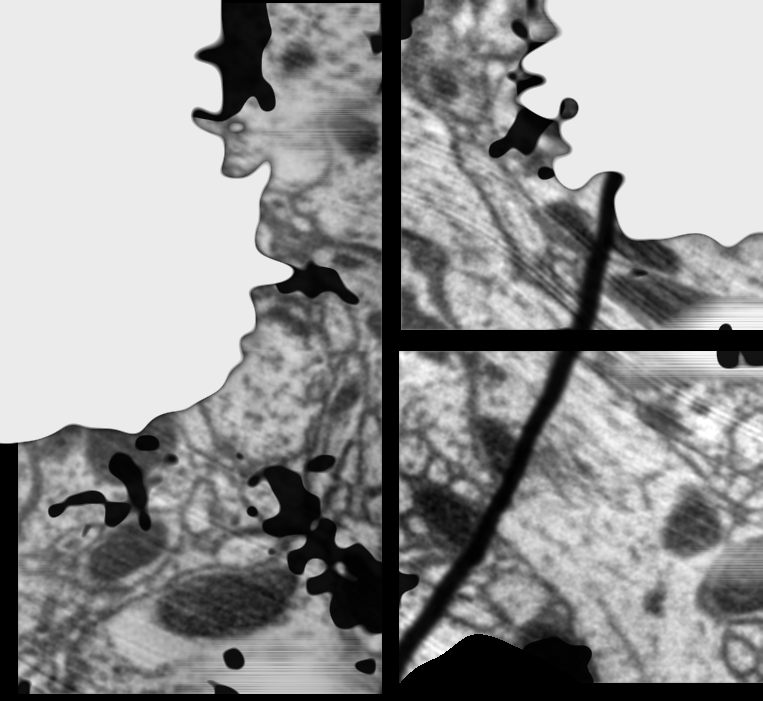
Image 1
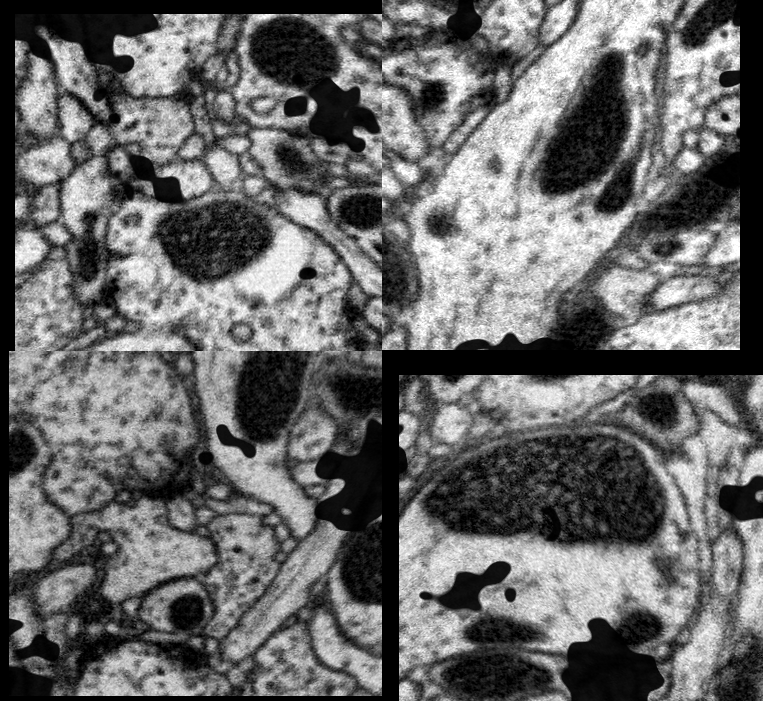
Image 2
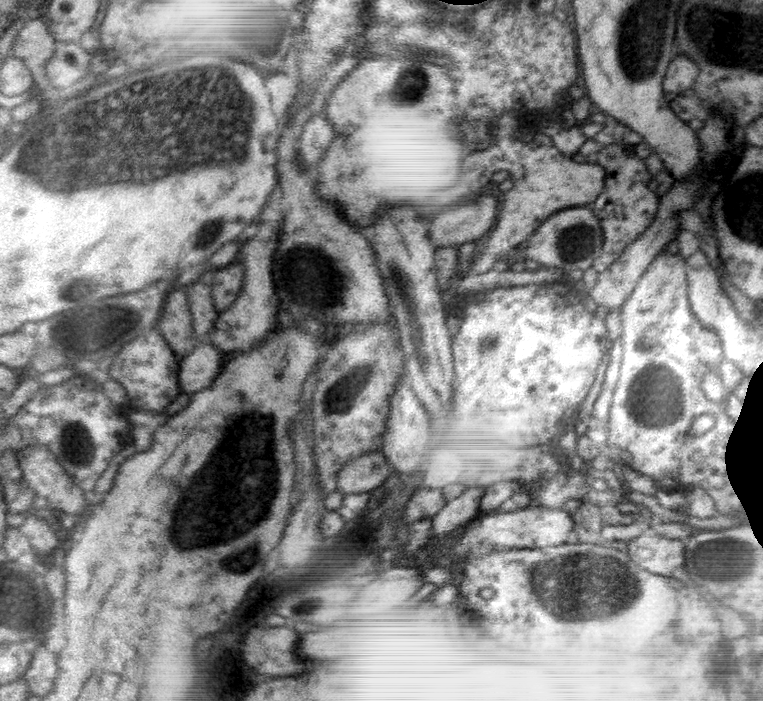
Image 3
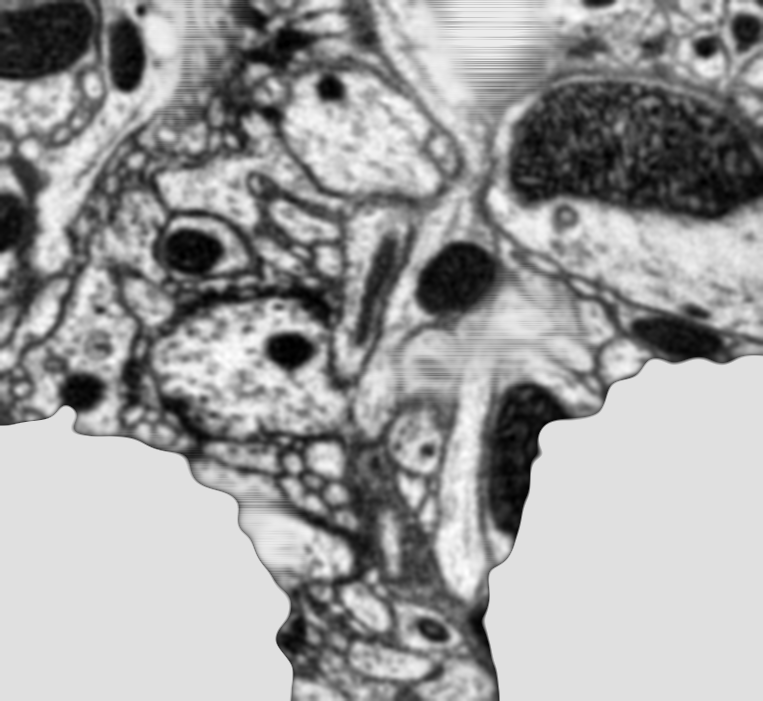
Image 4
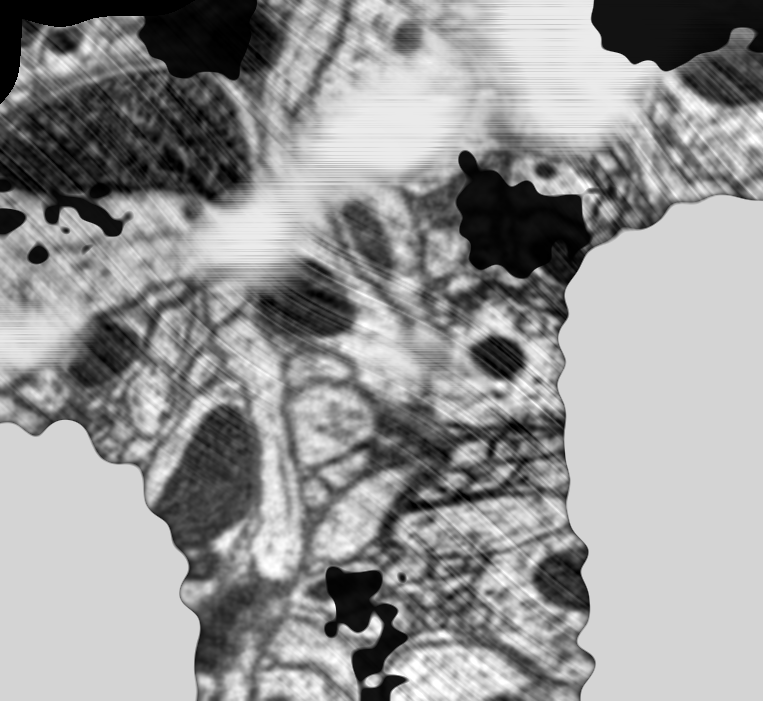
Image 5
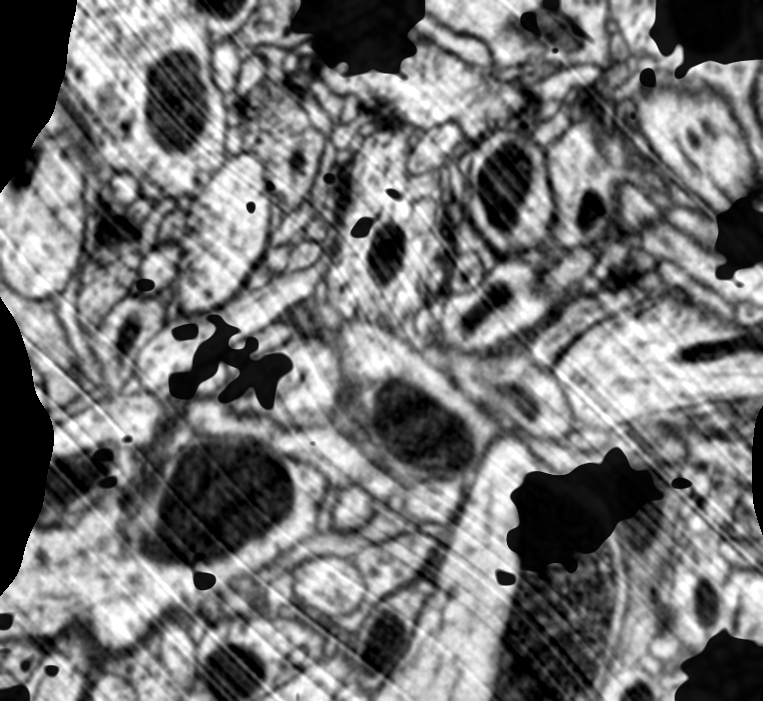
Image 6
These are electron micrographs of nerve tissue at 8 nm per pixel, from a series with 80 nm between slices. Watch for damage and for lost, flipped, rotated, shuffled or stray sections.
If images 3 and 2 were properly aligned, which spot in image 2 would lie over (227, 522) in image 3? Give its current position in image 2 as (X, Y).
(588, 166)

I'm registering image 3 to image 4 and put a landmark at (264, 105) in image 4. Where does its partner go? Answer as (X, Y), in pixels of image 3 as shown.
(491, 96)

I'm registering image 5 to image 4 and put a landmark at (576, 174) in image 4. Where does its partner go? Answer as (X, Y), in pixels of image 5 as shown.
(183, 160)

